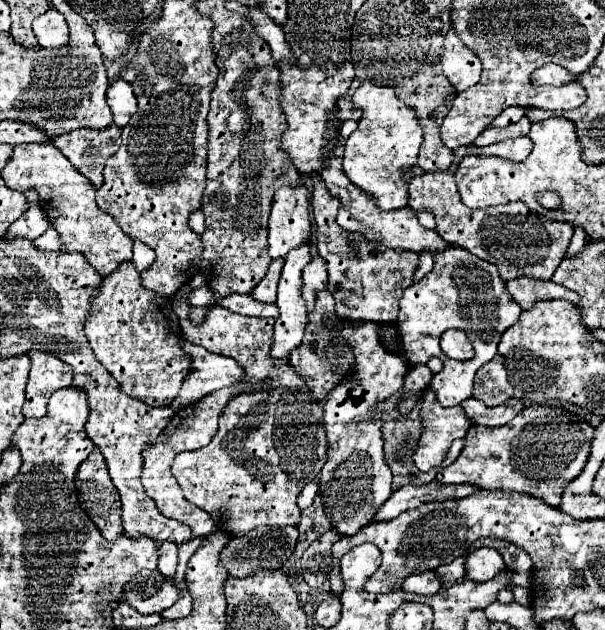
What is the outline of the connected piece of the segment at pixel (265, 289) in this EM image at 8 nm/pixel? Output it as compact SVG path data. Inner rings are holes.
M273 260L271 266L269 266L269 272L267 276L251 290L251 298L259 300L259 302L267 302L267 304L273 304L275 302L275 292L277 292L277 284L279 284L279 278L281 278L281 268L283 268L283 260Z

